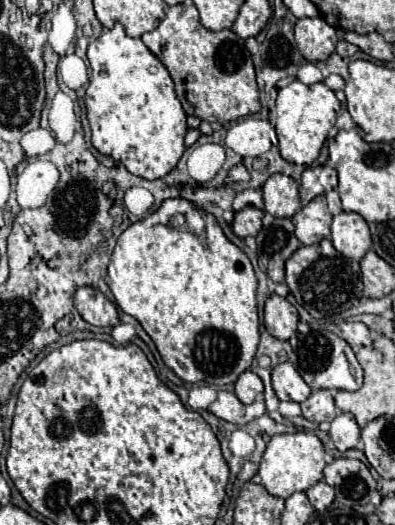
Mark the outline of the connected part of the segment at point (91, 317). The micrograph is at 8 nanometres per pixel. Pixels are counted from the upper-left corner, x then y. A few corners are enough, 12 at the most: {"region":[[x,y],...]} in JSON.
{"region":[[94,287],[74,295],[78,313],[92,325],[120,323],[116,305]]}

